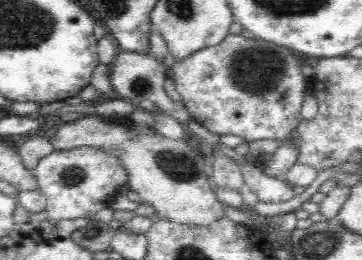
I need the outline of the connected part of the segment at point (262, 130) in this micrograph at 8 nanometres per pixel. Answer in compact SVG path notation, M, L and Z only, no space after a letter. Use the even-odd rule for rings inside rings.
M229 34L224 37L224 40L217 45L200 49L198 52L192 53L187 57L180 60L175 60L173 63L170 76L175 83L177 93L181 95L181 101L193 120L199 125L203 125L205 129L217 135L239 135L245 141L259 141L262 139L283 140L292 135L293 131L297 129L297 125L303 121L301 112L303 111L303 101L305 101L305 94L309 90L307 77L303 76L303 61L299 54L293 53L292 49L285 49L283 46L273 44L271 42L263 41L260 39L248 39L241 34Z

